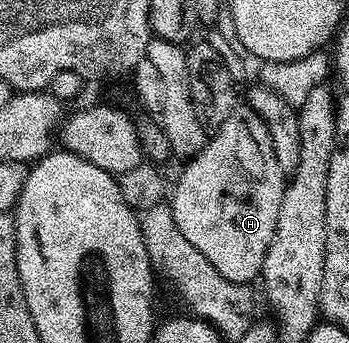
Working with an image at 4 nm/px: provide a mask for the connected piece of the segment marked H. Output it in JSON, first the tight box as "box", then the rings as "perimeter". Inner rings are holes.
{"box":[170,105,286,284],"perimeter":[[[238,105],[226,117],[226,121],[209,138],[206,146],[196,156],[183,164],[184,172],[176,179],[176,188],[170,191],[170,208],[174,223],[182,236],[207,258],[227,281],[251,284],[252,278],[264,270],[266,253],[274,241],[278,225],[278,209],[286,186],[286,176],[274,157],[274,145],[270,133],[252,108]]]}

